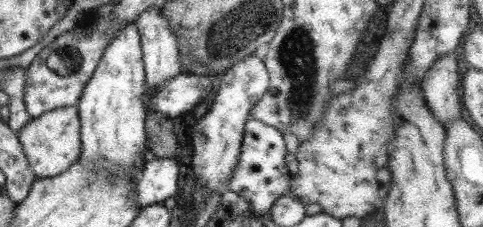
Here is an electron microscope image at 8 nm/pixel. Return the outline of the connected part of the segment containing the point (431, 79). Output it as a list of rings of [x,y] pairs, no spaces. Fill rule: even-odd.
[[[454,51],[434,60],[419,81],[426,107],[443,128],[450,120],[461,116],[461,99],[458,97],[460,81]]]

